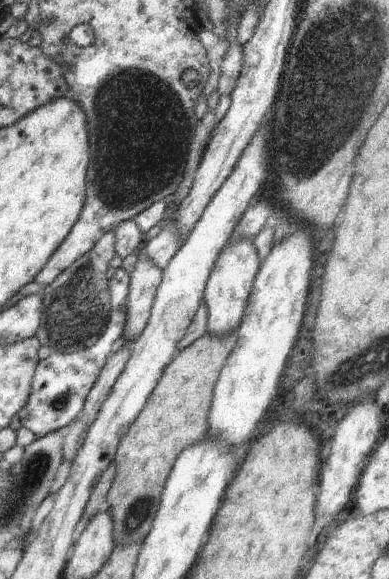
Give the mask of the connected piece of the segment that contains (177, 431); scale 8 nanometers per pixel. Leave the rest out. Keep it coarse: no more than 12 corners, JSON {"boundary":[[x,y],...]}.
{"boundary":[[206,333],[121,438],[106,494],[115,546],[143,542],[165,482],[208,431],[238,342]]}

